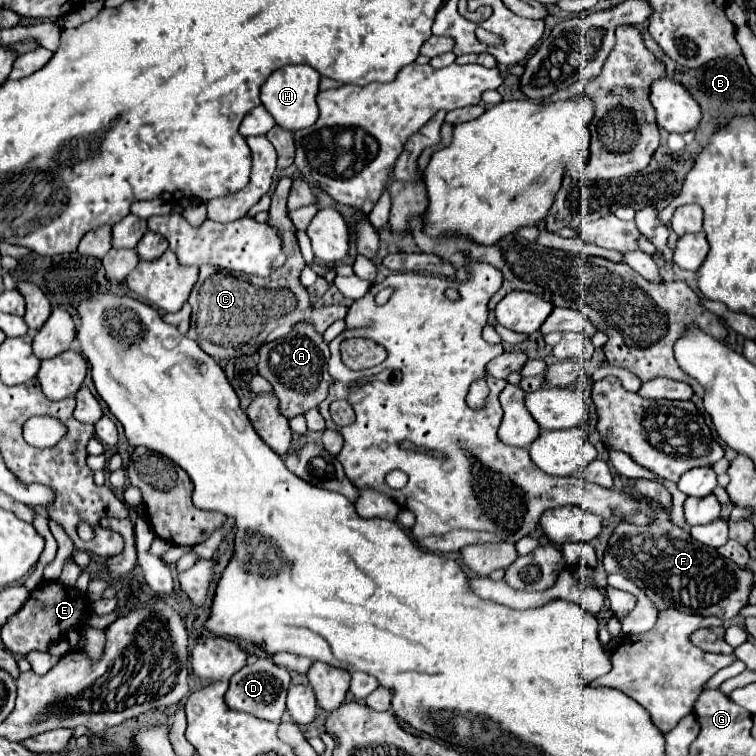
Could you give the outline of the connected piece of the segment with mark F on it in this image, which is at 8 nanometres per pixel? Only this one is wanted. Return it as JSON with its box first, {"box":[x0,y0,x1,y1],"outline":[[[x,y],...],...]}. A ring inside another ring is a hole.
{"box":[603,507,753,619],"outline":[[[653,507],[653,521],[649,525],[633,525],[619,521],[609,545],[605,549],[603,567],[611,573],[621,573],[631,579],[643,593],[651,597],[659,611],[679,609],[693,615],[715,615],[719,619],[733,619],[745,605],[751,591],[753,573],[739,569],[735,563],[725,561],[715,549],[693,541],[687,529],[673,525],[669,513]],[[717,553],[717,557],[713,557]]]}

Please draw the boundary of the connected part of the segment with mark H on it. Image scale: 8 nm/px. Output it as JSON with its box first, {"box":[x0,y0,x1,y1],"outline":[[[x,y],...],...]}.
{"box":[261,65,321,131],"outline":[[[287,65],[283,69],[277,69],[275,73],[269,75],[269,79],[261,87],[261,103],[273,115],[277,125],[281,125],[289,131],[305,129],[305,127],[313,125],[319,117],[317,103],[315,103],[319,79],[321,79],[321,75],[309,65]]]}

